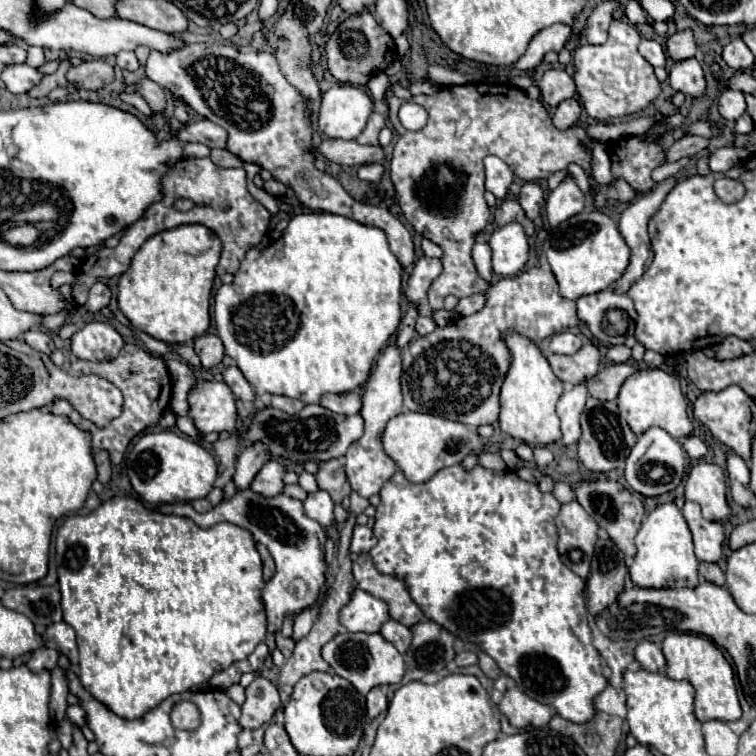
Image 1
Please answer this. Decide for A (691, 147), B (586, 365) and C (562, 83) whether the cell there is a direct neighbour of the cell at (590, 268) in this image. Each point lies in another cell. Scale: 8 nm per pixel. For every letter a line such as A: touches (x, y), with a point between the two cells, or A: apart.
A: apart
B: apart
C: apart

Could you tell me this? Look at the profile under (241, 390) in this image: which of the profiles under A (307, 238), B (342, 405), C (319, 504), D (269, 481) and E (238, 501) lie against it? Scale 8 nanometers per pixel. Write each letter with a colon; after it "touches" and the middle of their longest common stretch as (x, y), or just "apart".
A: touches (245, 377)
B: apart
C: apart
D: apart
E: apart

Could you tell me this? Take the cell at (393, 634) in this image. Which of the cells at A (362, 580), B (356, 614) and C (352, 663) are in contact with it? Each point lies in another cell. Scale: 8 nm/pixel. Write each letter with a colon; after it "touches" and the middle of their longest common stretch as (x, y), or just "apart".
A: touches (401, 623)
B: touches (383, 624)
C: touches (392, 643)

